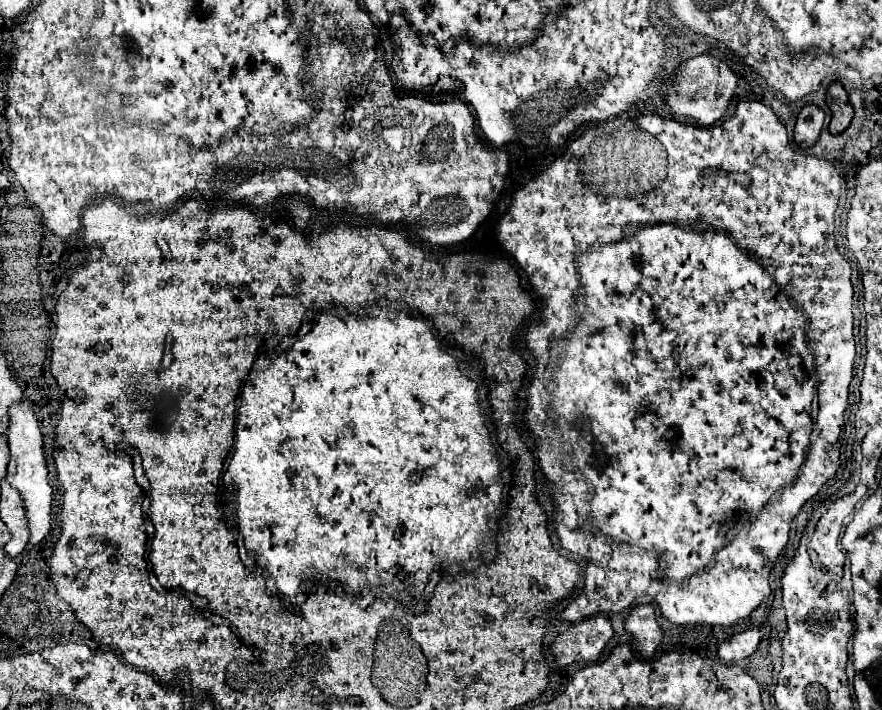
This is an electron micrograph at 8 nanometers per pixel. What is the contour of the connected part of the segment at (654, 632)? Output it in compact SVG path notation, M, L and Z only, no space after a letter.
M650 604L636 606L624 622L624 630L636 640L636 648L642 658L652 658L660 640L662 630L654 618L654 608Z

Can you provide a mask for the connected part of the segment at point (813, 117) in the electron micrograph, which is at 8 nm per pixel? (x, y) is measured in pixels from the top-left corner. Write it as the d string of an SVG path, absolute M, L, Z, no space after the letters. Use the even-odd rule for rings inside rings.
M814 104L804 106L796 118L794 142L800 148L810 148L818 140L822 126L824 126L824 110Z

